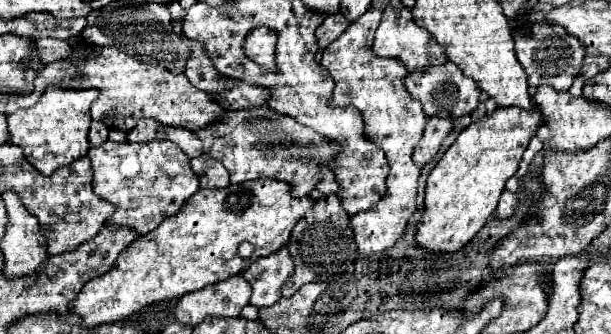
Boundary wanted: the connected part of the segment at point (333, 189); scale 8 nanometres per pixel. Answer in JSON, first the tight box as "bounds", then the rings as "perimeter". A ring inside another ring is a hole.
{"bounds":[316,169,340,195],"perimeter":[[[318,169],[320,173],[322,173],[322,181],[318,181],[316,183],[316,191],[318,191],[318,195],[330,195],[330,193],[338,193],[340,191],[340,185],[338,185],[338,181],[334,179],[334,175],[332,175],[332,171],[328,169]]]}

